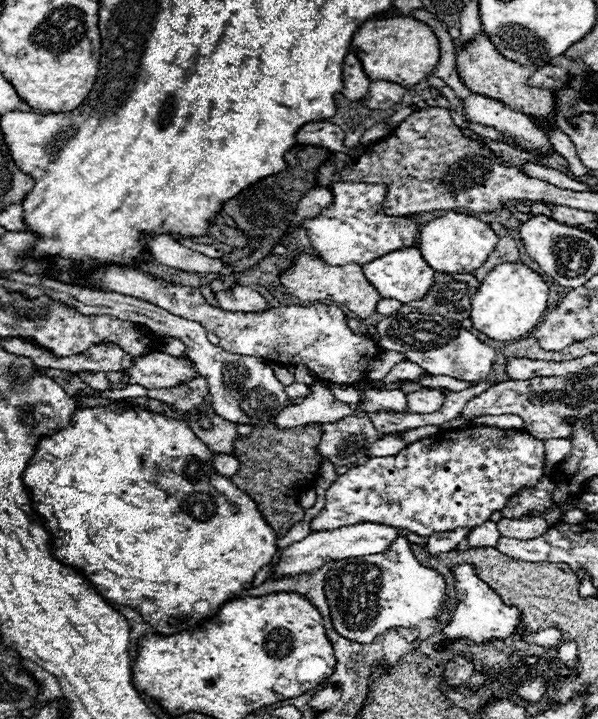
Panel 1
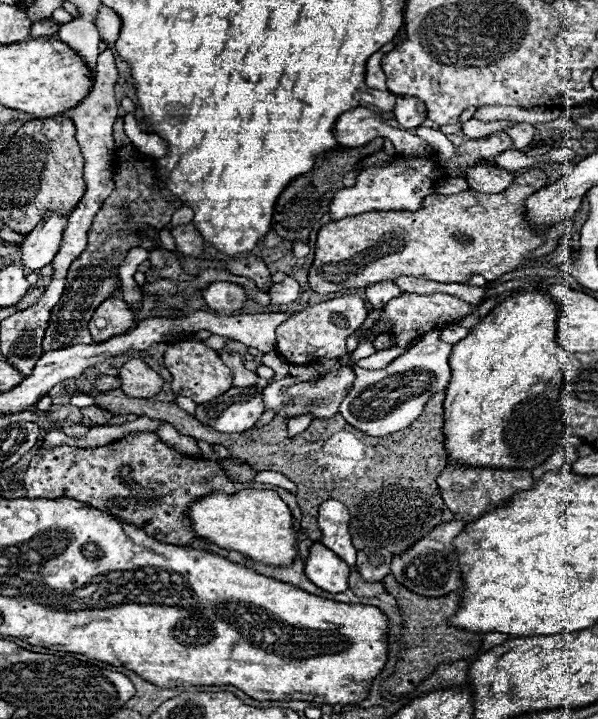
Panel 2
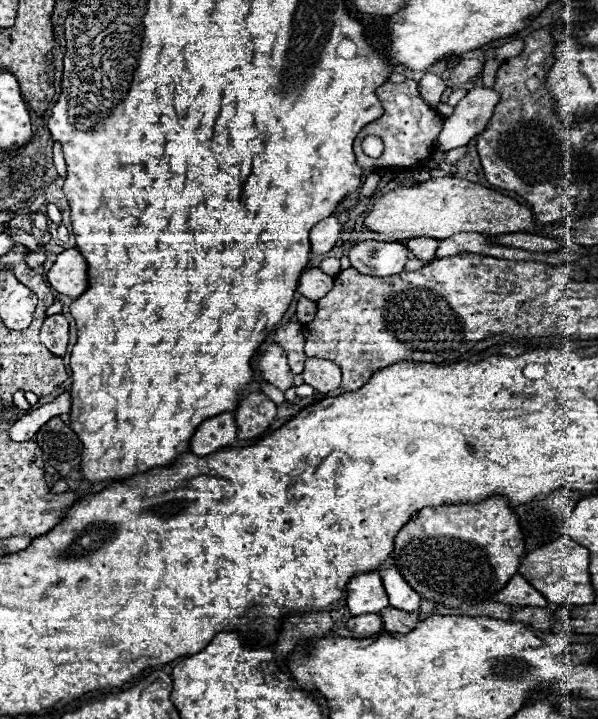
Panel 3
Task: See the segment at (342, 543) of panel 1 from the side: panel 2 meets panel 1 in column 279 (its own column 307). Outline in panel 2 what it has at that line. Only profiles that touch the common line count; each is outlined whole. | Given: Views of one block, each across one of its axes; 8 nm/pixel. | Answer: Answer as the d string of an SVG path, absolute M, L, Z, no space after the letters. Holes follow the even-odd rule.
M314 542L306 560L306 576L322 590L340 594L348 590L350 566L344 564L332 550L324 548L322 542Z

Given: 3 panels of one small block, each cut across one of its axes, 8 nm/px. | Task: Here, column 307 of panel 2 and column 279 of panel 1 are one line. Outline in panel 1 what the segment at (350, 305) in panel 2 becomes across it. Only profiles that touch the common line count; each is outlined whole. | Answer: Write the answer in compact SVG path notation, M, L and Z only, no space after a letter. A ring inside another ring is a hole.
M100 268L92 274L92 280L98 282L106 292L120 292L126 296L150 300L152 304L172 312L174 316L200 322L208 332L212 330L220 338L220 348L240 356L254 356L272 360L284 366L302 364L312 370L314 376L322 380L330 380L334 384L356 384L366 378L366 368L376 356L376 344L366 338L354 334L344 318L344 312L336 306L314 304L314 306L282 306L270 308L264 314L242 314L242 312L226 312L210 306L200 290L164 284L158 276L146 274L138 268Z

